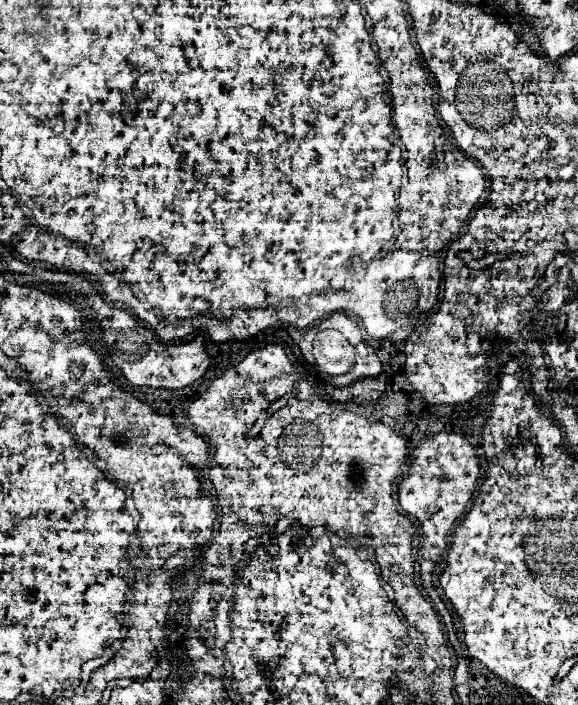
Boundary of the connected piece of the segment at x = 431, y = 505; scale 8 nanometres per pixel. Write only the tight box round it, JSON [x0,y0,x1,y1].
[398,432,480,546]

